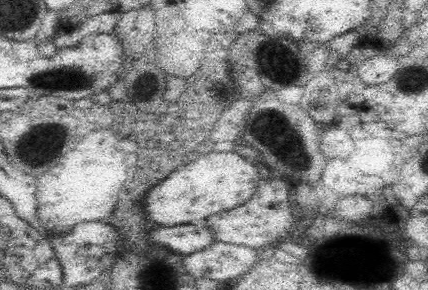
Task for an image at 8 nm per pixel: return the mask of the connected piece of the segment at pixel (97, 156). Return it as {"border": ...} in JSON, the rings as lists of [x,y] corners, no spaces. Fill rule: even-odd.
{"border":[[[113,126],[92,131],[81,138],[59,166],[36,179],[37,218],[55,237],[62,236],[79,222],[106,221],[116,208],[120,190],[131,174],[131,156],[117,147],[123,136]]]}

